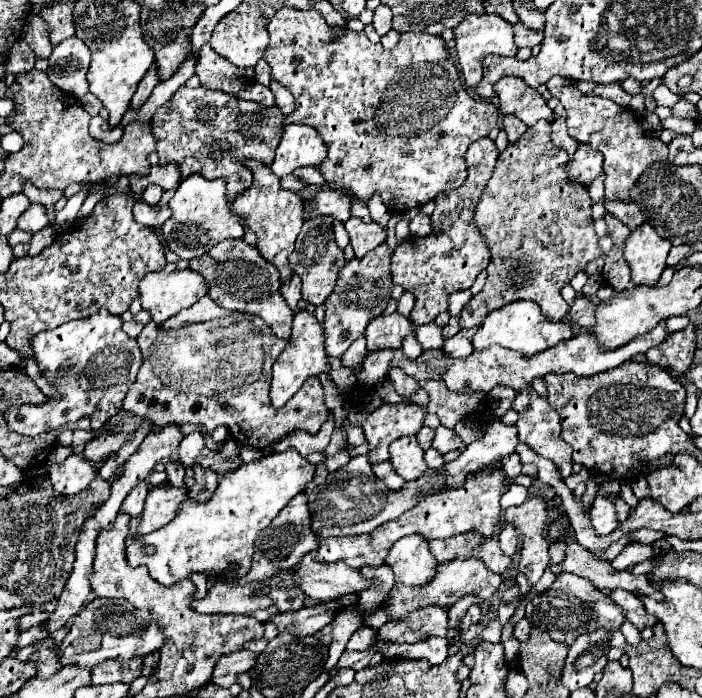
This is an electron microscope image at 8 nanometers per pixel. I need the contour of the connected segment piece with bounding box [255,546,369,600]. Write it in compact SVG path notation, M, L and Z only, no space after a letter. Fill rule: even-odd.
M319 546L299 560L295 576L291 576L291 570L283 570L283 572L277 572L277 576L269 576L267 580L261 580L261 588L255 590L255 596L267 596L269 588L299 588L301 592L305 592L307 596L317 598L317 600L331 600L331 598L337 600L339 596L343 596L347 592L359 592L365 586L369 586L369 582L365 582L365 578L359 574L359 570L349 568L343 562L331 562L331 564L315 562L314 557L318 549Z

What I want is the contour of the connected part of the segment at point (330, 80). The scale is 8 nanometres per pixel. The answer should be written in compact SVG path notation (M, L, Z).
M281 8L267 24L267 30L271 42L263 58L271 68L271 80L283 84L295 98L295 110L285 116L283 124L305 124L319 132L327 144L327 160L317 170L329 186L341 188L363 202L379 194L389 212L401 214L465 182L463 156L467 146L497 126L499 112L489 100L471 98L441 36L403 32L397 46L387 50L369 42L365 32L331 28L315 8Z

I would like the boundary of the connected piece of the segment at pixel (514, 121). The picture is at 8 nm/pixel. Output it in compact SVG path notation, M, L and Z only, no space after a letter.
M511 114L503 118L503 128L505 128L505 132L507 132L509 144L513 144L513 142L527 130L527 126L525 126L519 118L515 118L515 116L511 116Z

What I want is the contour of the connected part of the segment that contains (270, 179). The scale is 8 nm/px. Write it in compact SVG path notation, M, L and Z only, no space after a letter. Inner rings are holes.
M255 162L253 164L253 184L251 188L247 188L247 192L239 194L233 204L231 204L231 212L235 216L239 216L239 220L249 226L255 236L257 236L257 250L259 254L275 264L275 268L279 270L279 282L281 284L287 284L293 276L289 264L287 264L287 256L293 252L293 244L295 244L295 238L299 234L299 228L305 220L305 212L303 212L303 200L291 192L291 190L283 190L279 186L279 178L271 174L269 166L263 166L261 162Z

